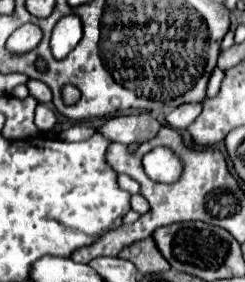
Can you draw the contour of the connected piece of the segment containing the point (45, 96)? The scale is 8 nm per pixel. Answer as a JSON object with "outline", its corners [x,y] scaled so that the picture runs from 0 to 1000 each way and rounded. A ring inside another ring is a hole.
{"outline":[[[122,284],[106,305],[114,305],[122,333],[155,348],[155,362],[171,362],[171,369],[204,369],[204,362],[212,362],[212,319],[204,319],[180,291],[163,291],[163,284]]]}

